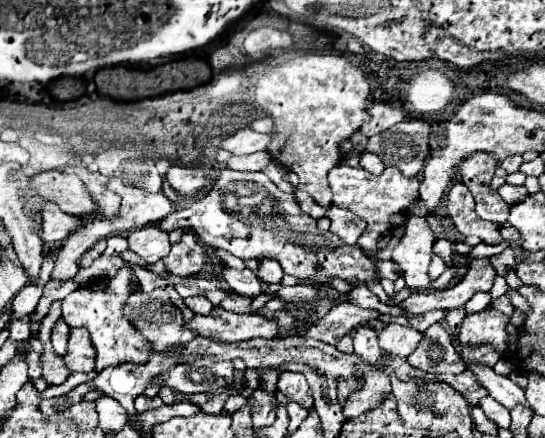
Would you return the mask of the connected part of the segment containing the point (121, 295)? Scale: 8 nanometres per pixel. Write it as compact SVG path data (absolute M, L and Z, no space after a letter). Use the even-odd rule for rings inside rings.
M125 266L117 272L115 278L99 280L93 286L85 284L85 286L77 288L75 292L71 292L61 302L63 320L71 328L83 326L89 330L91 342L97 352L97 360L95 360L97 372L101 372L107 366L117 366L117 364L125 364L125 362L145 364L151 354L151 346L147 346L147 342L143 342L143 336L123 318L123 306L131 294L131 276L133 276L133 270L129 266Z

